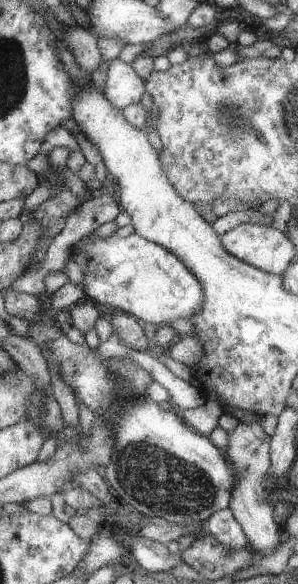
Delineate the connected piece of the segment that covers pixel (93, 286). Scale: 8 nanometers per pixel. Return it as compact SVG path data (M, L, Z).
M138 234L94 240L88 238L90 235L76 246L72 260L66 264L63 272L68 281L86 288L91 302L160 326L170 325L178 318L191 320L194 314L204 310L204 285L184 261L164 245L146 240Z

